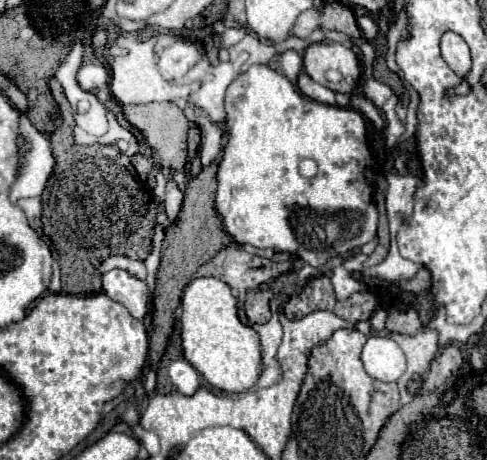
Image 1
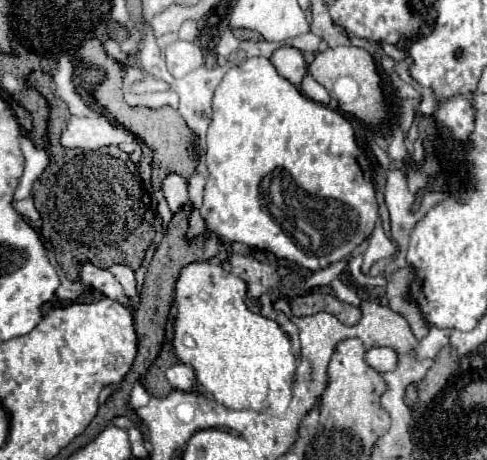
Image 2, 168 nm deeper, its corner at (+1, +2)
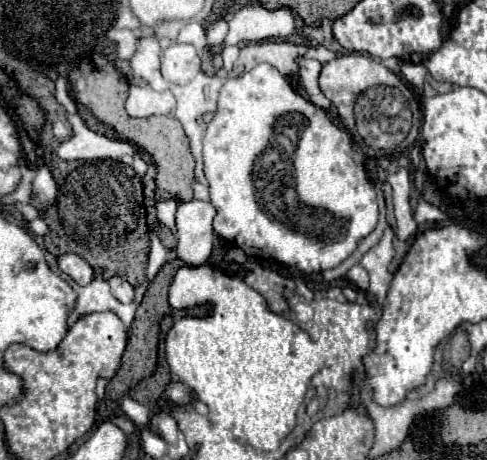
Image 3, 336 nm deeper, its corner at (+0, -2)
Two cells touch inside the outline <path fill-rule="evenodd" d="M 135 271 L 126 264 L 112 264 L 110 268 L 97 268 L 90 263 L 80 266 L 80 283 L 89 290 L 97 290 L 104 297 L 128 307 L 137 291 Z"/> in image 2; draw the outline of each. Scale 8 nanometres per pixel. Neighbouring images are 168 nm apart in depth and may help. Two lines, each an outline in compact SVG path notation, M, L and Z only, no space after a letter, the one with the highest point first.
M83 263L80 266L80 283L89 290L97 290L104 297L115 300L121 305L128 307L130 298L126 297L122 284L114 278L110 270L97 268L90 263Z
M112 264L108 270L110 270L114 278L117 278L117 281L122 284L122 289L124 289L126 297L130 299L134 298L138 293L137 282L135 282L136 272L126 264Z

